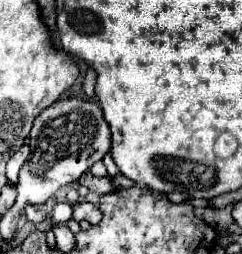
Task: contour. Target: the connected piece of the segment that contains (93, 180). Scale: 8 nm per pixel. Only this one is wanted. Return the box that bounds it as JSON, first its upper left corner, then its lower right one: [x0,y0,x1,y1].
[81,173,115,195]

